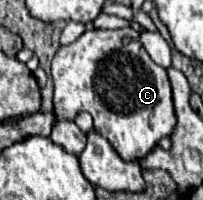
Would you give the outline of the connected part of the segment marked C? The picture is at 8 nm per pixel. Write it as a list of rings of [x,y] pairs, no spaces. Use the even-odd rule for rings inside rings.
[[[131,26],[121,30],[85,30],[75,42],[57,50],[51,62],[51,74],[55,82],[55,114],[61,114],[61,118],[65,120],[73,120],[77,112],[87,110],[93,116],[95,130],[103,138],[107,138],[113,150],[127,162],[145,158],[163,136],[169,136],[175,130],[177,116],[173,108],[167,70],[163,66],[157,66],[149,58],[147,50],[141,44],[139,32]],[[123,38],[129,38],[129,44],[123,44]]]

